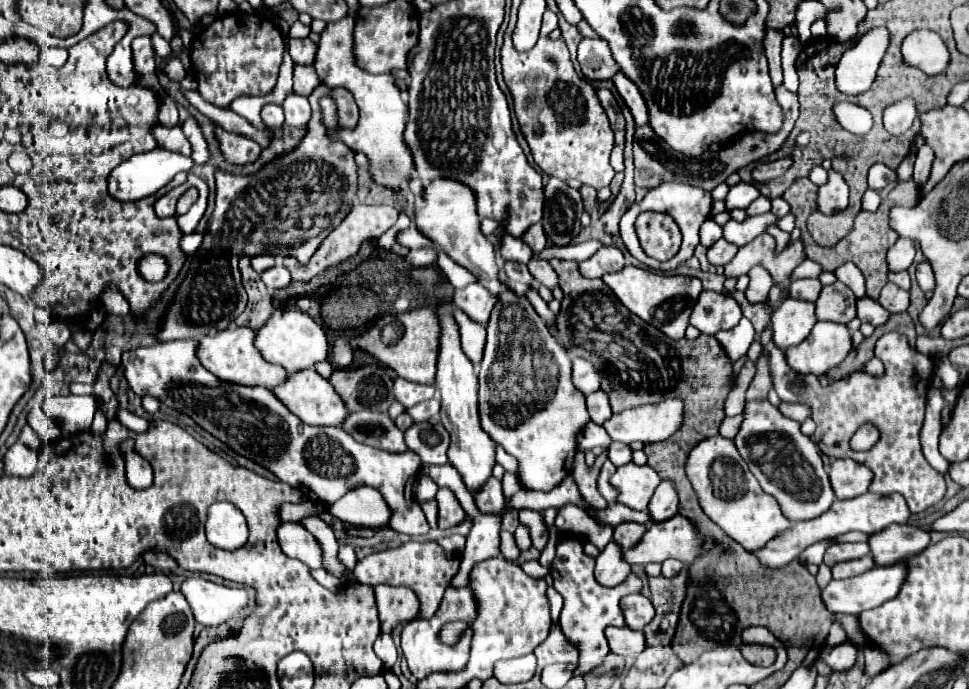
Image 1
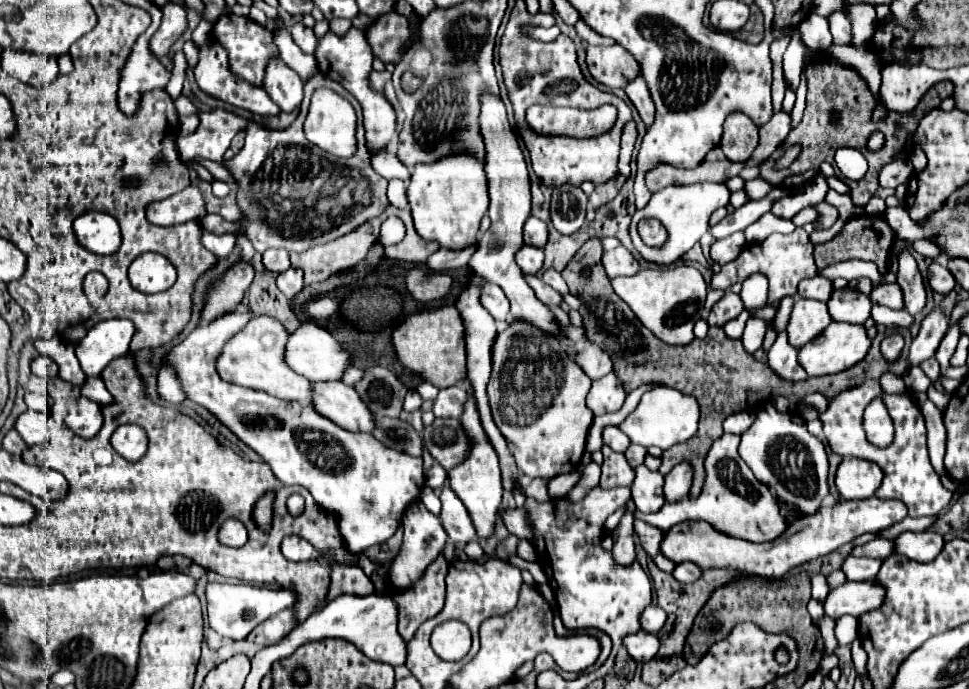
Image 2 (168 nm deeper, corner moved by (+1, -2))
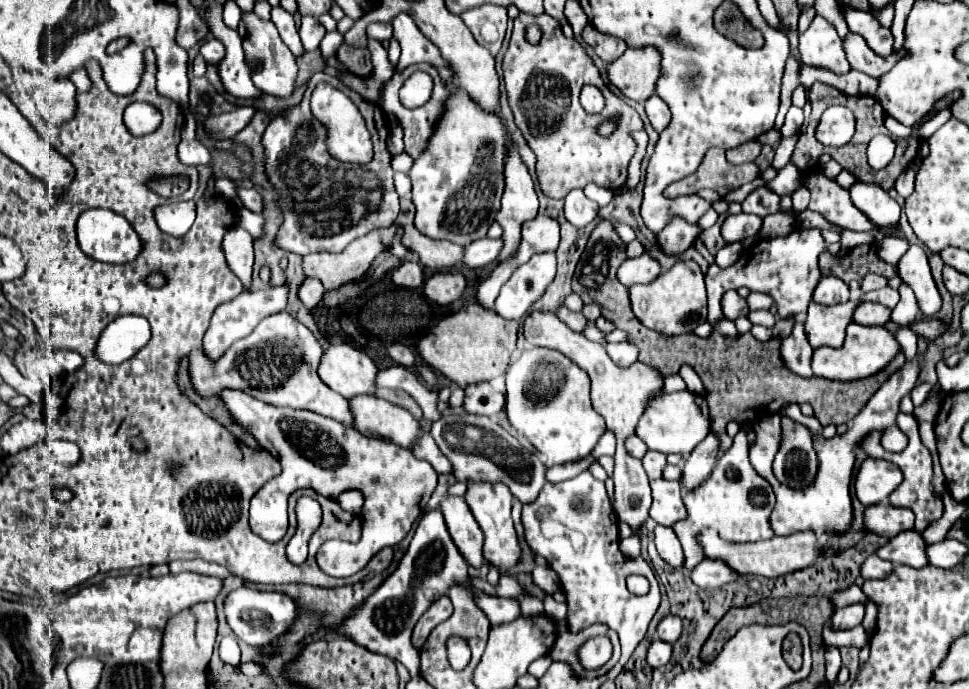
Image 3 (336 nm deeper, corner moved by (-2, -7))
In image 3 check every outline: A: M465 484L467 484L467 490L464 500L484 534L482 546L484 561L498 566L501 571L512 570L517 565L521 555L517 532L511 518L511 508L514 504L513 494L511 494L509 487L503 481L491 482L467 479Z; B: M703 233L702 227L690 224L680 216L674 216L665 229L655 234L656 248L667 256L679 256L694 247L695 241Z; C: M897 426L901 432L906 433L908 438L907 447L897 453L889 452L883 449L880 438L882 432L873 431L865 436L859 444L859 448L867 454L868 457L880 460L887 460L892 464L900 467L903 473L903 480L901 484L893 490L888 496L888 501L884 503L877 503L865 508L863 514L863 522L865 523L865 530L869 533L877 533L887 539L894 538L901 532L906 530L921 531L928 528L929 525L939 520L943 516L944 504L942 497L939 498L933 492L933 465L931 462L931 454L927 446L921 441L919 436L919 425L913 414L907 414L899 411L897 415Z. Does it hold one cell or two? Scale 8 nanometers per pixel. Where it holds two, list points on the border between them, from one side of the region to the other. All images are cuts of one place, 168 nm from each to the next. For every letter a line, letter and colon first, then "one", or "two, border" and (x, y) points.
A: one
B: one
C: two, border (886, 502), (908, 508), (914, 516), (914, 528)

